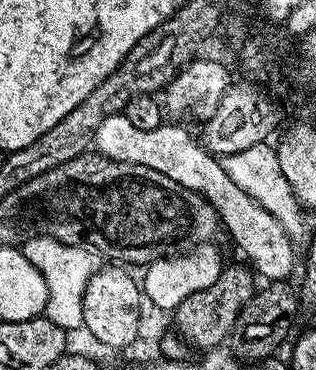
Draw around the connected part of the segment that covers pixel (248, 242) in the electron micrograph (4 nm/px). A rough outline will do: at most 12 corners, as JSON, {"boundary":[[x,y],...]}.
{"boundary":[[124,114],[92,147],[159,170],[221,216],[258,277],[288,281],[291,233],[177,122]]}

